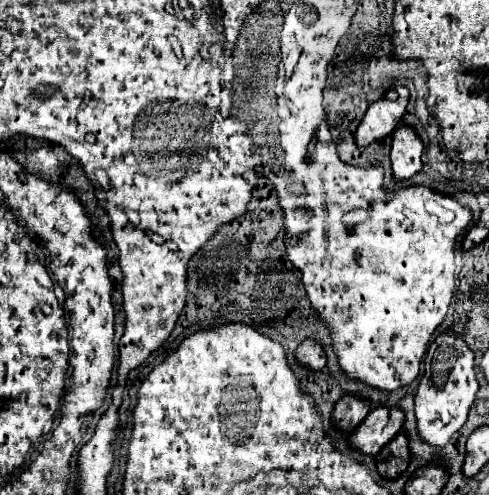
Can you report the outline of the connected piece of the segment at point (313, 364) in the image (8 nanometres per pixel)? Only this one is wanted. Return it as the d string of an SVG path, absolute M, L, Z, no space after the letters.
M306 339L298 345L296 349L296 357L302 365L306 365L308 369L312 371L318 371L318 369L324 369L326 365L326 353L324 353L324 347L314 341L314 339Z

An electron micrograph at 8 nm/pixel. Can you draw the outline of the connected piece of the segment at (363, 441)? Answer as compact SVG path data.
M376 407L372 409L366 419L358 425L352 433L350 443L352 447L360 449L362 453L376 455L384 443L392 441L404 425L404 411L398 407Z

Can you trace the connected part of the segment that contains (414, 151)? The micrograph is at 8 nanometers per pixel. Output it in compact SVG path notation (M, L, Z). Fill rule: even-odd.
M398 125L392 133L392 171L396 179L410 179L414 173L422 169L422 149L424 143L414 127Z

